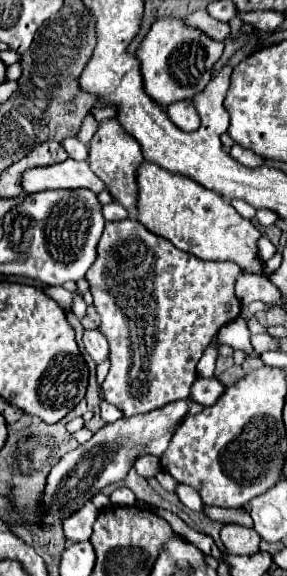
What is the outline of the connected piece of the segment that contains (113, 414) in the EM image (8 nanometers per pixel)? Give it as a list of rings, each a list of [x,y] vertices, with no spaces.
[[[103,399],[103,401],[101,401],[101,417],[103,417],[107,423],[113,423],[113,421],[121,419],[123,413],[121,413],[119,409],[115,409],[111,403],[107,403],[107,401]]]

